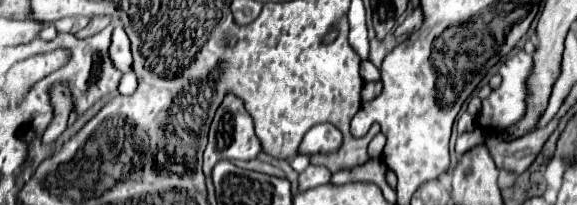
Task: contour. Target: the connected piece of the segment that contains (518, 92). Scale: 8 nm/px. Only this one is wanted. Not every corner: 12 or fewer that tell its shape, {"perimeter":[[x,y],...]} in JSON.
{"perimeter":[[531,56],[499,68],[503,82],[481,102],[481,128],[503,132],[523,118]]}

